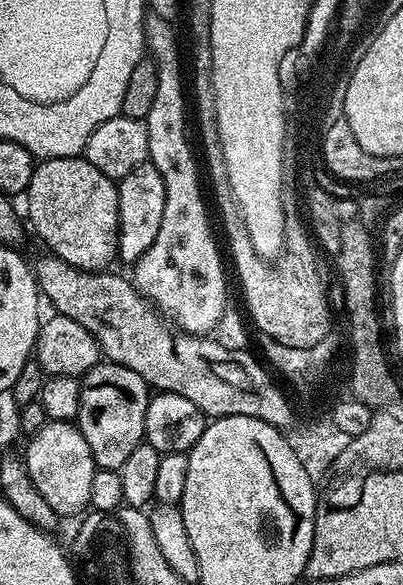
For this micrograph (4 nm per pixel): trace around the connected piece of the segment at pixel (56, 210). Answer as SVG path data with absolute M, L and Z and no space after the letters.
M84 155L64 156L41 160L31 174L29 191L29 220L37 236L46 244L48 251L63 262L81 268L85 272L105 270L117 256L117 227L119 226L119 194L117 184L103 170L95 170Z

